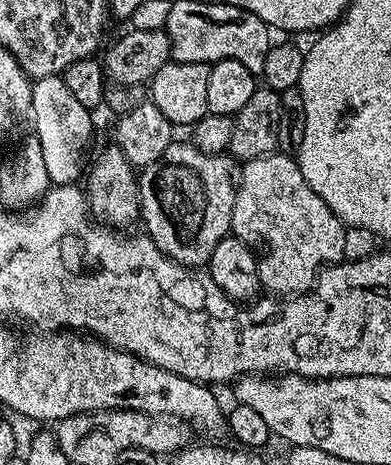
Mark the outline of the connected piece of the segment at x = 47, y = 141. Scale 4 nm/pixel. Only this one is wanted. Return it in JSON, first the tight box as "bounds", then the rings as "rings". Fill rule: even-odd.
{"bounds":[30,75,93,186],"rings":[[[53,75],[33,82],[30,115],[35,128],[34,135],[43,148],[43,161],[50,183],[56,186],[78,183],[85,170],[83,158],[93,134],[92,111],[72,95],[62,75]]]}

